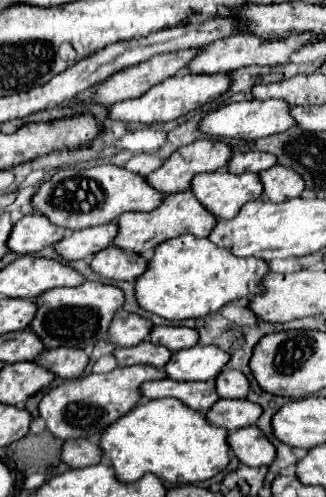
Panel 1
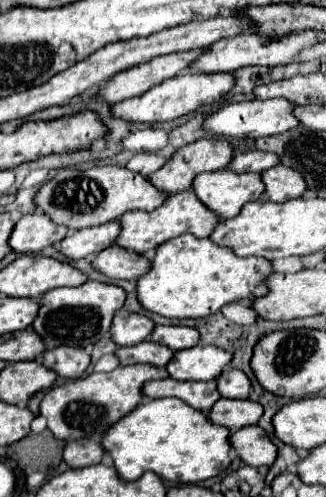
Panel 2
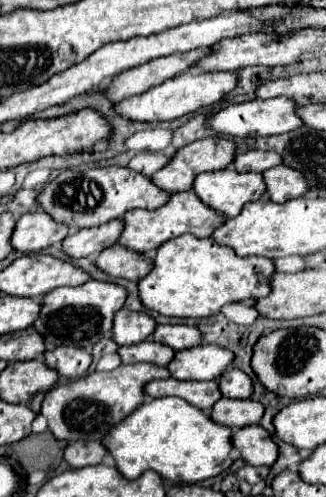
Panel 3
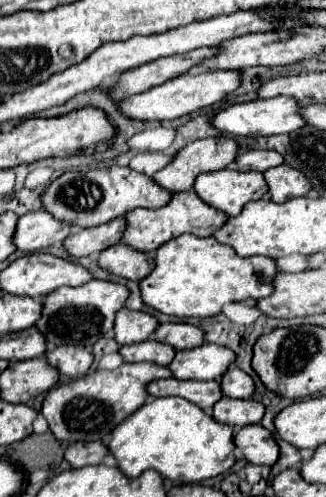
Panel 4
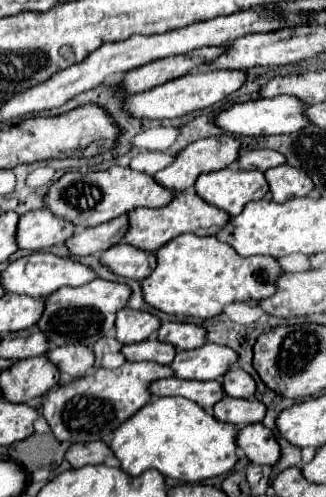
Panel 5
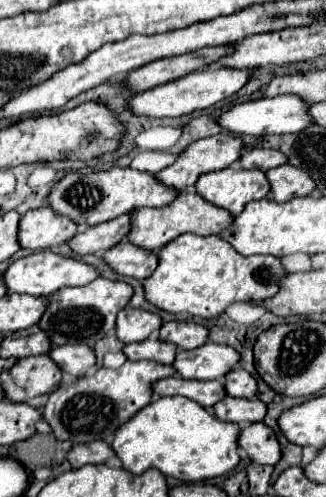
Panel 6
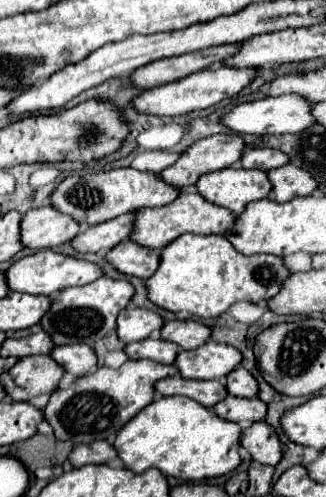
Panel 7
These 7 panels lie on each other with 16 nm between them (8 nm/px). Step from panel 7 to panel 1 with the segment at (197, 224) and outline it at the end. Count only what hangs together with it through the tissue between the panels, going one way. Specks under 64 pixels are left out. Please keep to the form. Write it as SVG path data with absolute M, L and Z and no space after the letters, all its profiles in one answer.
M190 190L186 192L176 192L164 196L162 204L154 208L152 212L126 212L116 218L118 224L118 234L112 240L112 246L124 250L124 252L134 252L138 256L148 256L152 248L168 238L176 238L180 234L194 234L198 238L206 238L210 228L214 228L216 218L210 212L204 212L204 206L192 196Z

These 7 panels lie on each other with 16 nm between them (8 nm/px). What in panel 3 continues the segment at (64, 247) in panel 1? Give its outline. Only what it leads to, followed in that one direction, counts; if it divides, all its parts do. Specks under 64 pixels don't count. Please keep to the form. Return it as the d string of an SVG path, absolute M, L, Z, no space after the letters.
M112 220L104 226L76 230L72 236L66 236L62 240L62 252L70 258L84 258L98 254L104 248L116 244L120 236L120 228L122 228L120 220Z

